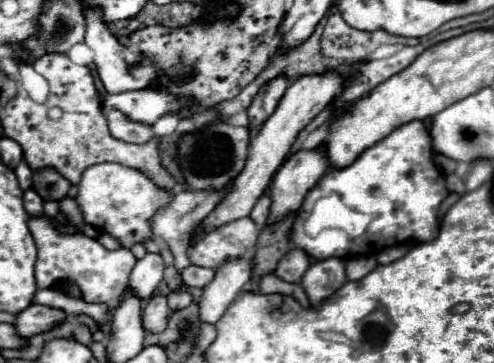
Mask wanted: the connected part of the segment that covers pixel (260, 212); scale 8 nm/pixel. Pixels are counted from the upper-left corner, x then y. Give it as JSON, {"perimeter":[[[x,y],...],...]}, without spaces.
{"perimeter":[[[266,196],[260,198],[260,200],[254,204],[254,208],[252,208],[252,212],[250,212],[250,218],[252,218],[256,224],[266,224],[266,218],[268,218],[268,198],[266,198]]]}

